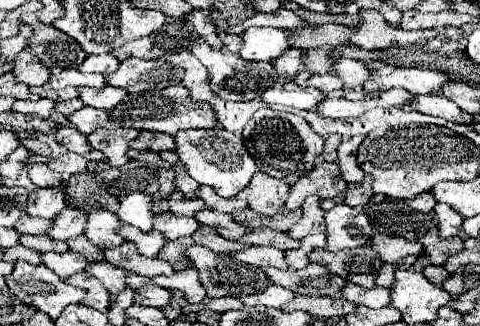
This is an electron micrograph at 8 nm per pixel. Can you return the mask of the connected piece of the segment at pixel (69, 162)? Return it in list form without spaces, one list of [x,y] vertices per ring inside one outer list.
[[[89,151],[89,153],[81,153],[81,155],[79,153],[63,153],[61,157],[51,159],[49,167],[59,171],[67,181],[69,177],[83,173],[87,169],[89,161],[105,161],[105,157],[99,151]]]

